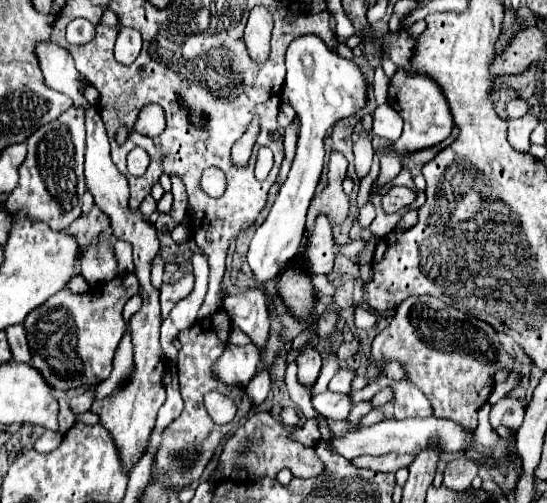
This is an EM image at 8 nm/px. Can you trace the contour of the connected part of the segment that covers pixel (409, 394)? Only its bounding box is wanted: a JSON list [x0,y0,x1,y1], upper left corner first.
[385,362,433,420]

